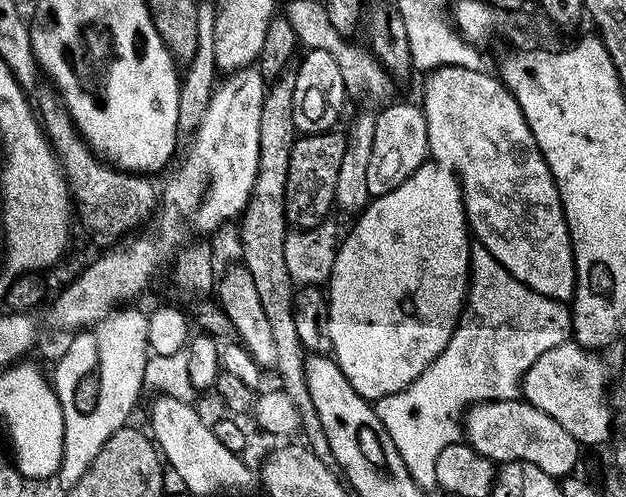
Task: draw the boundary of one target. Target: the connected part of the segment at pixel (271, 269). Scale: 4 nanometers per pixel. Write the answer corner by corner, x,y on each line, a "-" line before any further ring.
289,61
282,73
270,83
266,91
259,118
259,170
256,174
252,198
241,215
239,222
242,240
241,262
251,272
255,288
261,301
261,308
272,331
275,341
277,360
273,367
281,382
280,389
288,397
296,410
305,440
304,445
315,458
332,474
340,477
340,464
335,460
327,437
317,415
317,411
309,394
305,374
306,351
297,336
293,314
295,285
287,272
286,258
283,255
285,238
288,236
289,224
285,215
285,194
287,170
290,169
290,154
297,139
297,131
293,120
294,90
297,72
300,65

